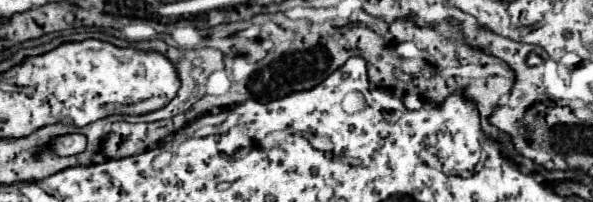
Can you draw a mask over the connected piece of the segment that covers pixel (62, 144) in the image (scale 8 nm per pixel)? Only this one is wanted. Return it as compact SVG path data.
M68 134L68 136L60 136L54 140L52 148L60 154L60 156L74 156L86 150L86 138L82 134Z

